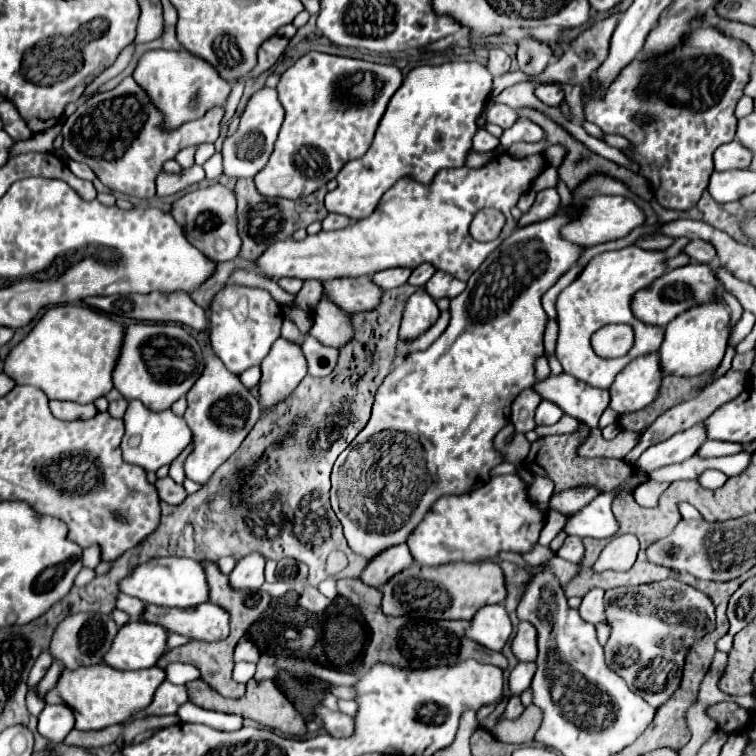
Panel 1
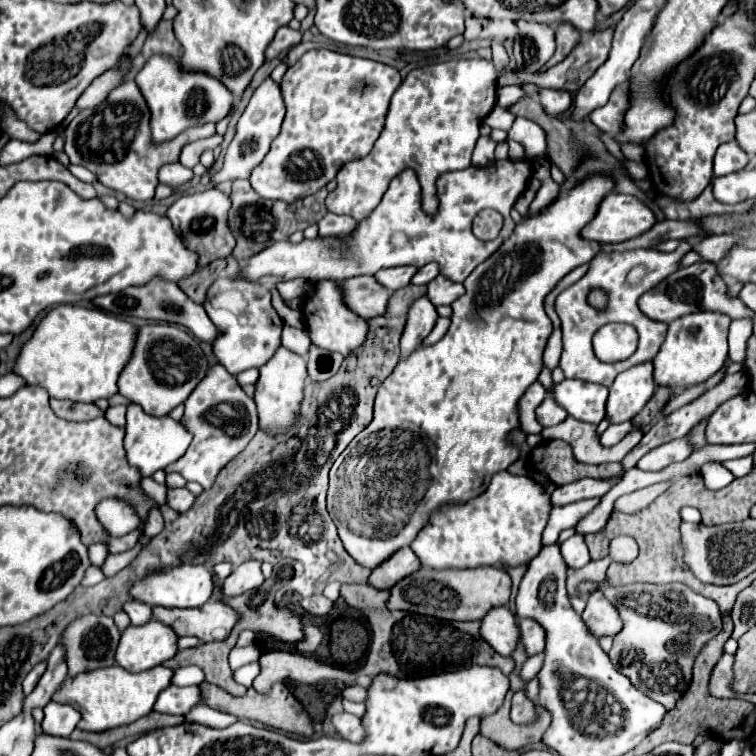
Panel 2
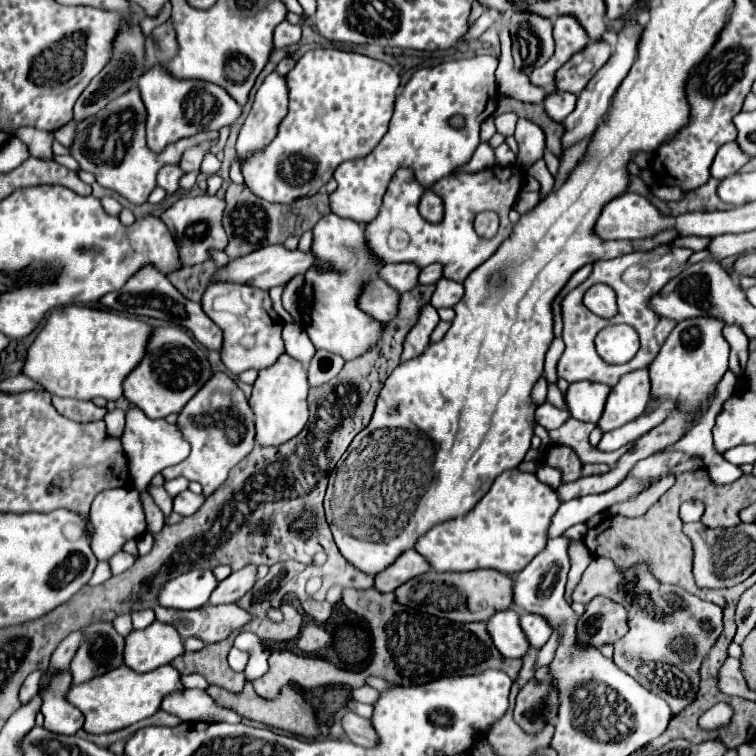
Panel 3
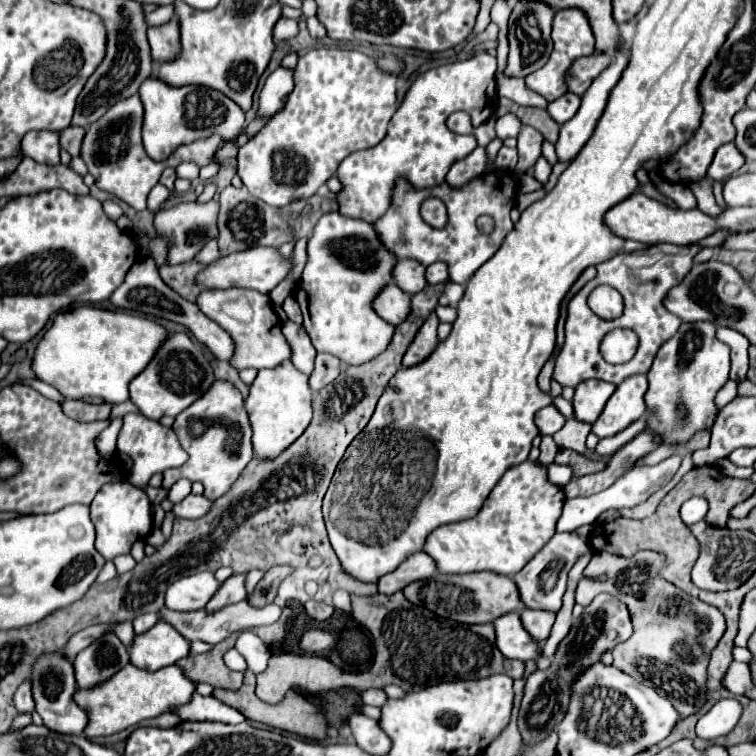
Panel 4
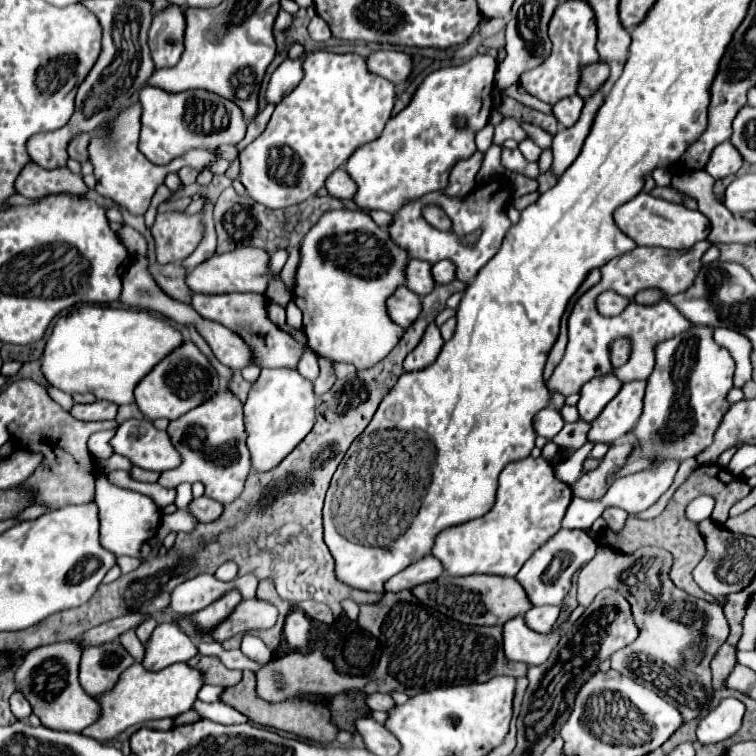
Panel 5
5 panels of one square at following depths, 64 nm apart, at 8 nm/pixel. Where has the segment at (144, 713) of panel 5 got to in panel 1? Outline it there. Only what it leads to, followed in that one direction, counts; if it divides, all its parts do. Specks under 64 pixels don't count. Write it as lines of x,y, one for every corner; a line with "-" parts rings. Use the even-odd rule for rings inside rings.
106,664
98,666
80,666
78,670
62,670
62,676
54,690
48,692
46,702
52,702
52,694
60,696
64,704
68,704
74,710
76,716
76,728
78,730
102,730
114,724
122,724
130,718
134,718
138,712
148,708
148,702
152,702
152,696
156,688
166,680
166,672
158,666
136,670
136,672
124,672
116,670

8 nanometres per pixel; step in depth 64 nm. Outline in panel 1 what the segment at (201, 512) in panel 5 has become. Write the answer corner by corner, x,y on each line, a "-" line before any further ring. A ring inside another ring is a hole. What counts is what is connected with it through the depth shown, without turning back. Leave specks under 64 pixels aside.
168,476
162,478
162,480
158,480
156,486
158,486
158,496
160,496
160,500
164,500
166,504
172,504
172,506
184,502
186,496
188,496
188,492
184,490
184,486
176,484
176,482
174,482
172,478
168,478

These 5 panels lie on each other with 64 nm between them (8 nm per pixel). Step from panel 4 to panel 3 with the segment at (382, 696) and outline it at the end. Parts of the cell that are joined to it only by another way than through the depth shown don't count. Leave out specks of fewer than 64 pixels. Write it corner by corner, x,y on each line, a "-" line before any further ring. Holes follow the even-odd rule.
362,686
362,688
356,688
356,690
352,692
352,696
354,696
354,700
358,700
358,702
374,704
374,702
380,698
380,692
374,690
372,686

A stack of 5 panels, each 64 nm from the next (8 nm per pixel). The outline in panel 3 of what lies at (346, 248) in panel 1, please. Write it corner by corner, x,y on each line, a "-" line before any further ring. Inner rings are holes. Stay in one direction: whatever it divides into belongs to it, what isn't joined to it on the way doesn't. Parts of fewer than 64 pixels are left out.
496,166
488,168
484,172
476,174
460,174
460,176
446,176
444,180
438,180
432,186
432,192
438,194
444,200
444,220
438,224
426,222
418,214
418,204
426,188
422,188
416,180
412,170
402,168
394,174
388,192
384,196
384,204
380,208
380,214
366,224
366,236
370,250
384,262
414,262
420,268
440,262
444,266
444,278
454,280
454,282
464,282
466,276
484,264
496,250
498,246
510,236
510,220
508,212
510,206
514,206
516,196
522,186
522,172
518,166
-
494,210
500,216
500,230
494,238
486,240
480,238
474,232
474,218
478,212
-
264,246
258,248
256,252
250,252
248,256
240,256
230,260
220,274
214,278
214,282
240,282
240,284
248,284
254,288
264,288
270,290
274,286
284,286
286,282
290,282
290,278
304,274
310,266
312,266
314,258
312,254
302,254
300,250
286,250
284,246

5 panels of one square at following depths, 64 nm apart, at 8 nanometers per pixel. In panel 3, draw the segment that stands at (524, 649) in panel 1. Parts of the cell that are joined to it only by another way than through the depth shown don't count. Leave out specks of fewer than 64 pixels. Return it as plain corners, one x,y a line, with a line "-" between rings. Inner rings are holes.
524,612
520,616
520,626
530,642
532,648
540,648
546,644
546,640
550,638
552,634
552,626
544,620
544,616
536,616
536,614
530,614
530,612

